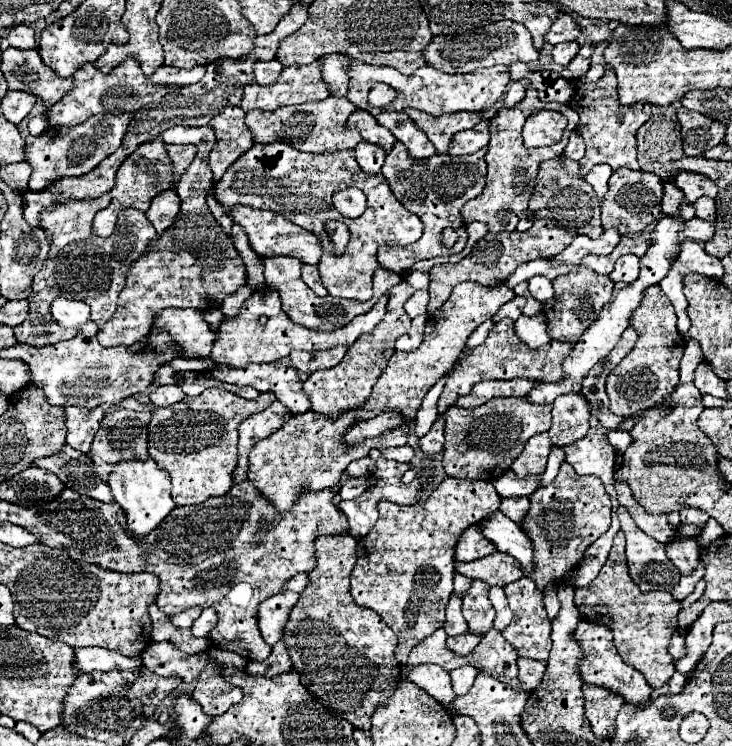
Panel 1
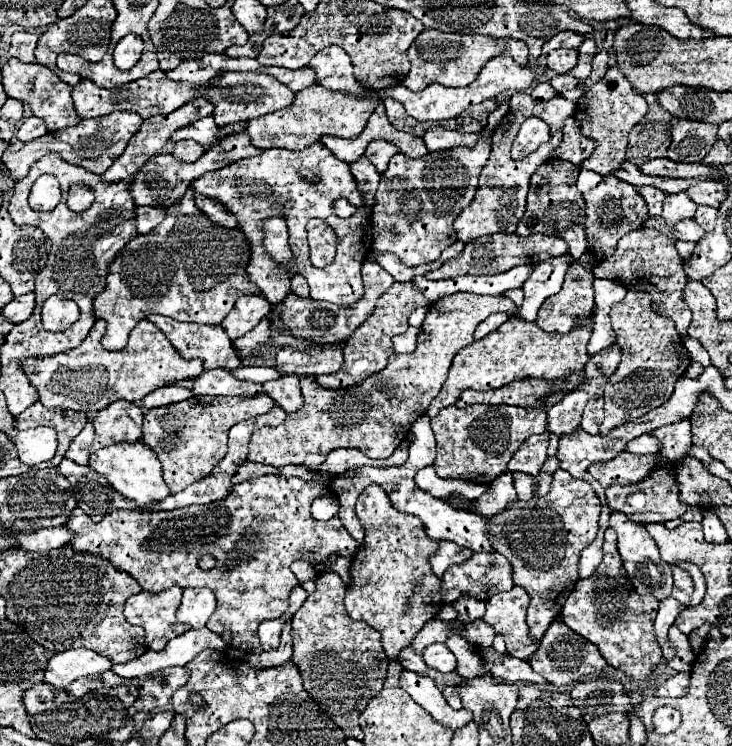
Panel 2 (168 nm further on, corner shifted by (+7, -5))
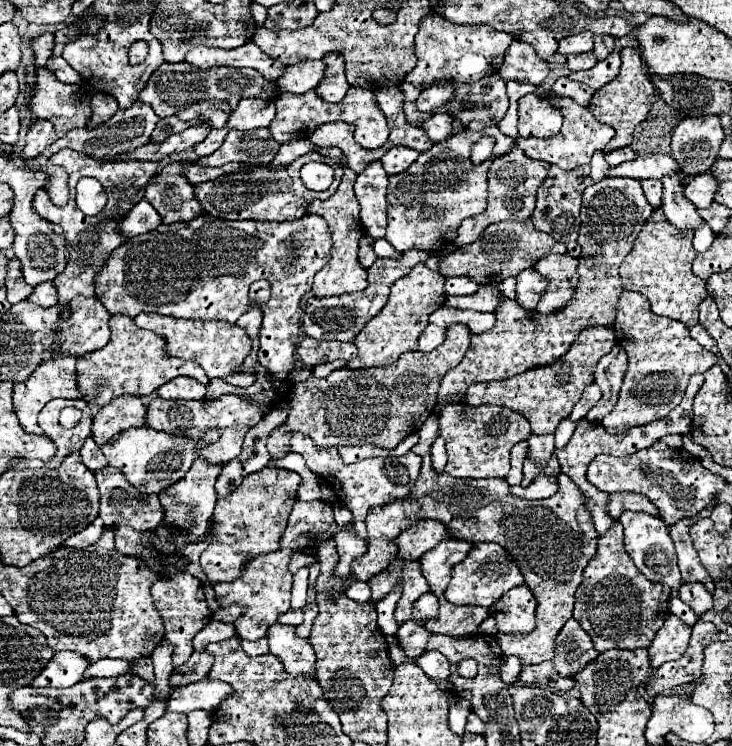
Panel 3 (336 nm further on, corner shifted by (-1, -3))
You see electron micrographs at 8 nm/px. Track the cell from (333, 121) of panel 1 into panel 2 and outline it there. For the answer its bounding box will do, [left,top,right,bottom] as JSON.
[245,85,377,151]

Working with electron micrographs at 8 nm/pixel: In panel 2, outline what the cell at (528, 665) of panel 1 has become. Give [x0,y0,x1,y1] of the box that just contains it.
[531,623,609,685]

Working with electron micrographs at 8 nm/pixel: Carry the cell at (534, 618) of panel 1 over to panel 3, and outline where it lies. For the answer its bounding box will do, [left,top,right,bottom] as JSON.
[491,585,537,633]

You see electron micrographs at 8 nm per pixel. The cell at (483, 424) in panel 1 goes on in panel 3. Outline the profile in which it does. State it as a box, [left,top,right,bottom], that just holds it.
[439,403,531,477]

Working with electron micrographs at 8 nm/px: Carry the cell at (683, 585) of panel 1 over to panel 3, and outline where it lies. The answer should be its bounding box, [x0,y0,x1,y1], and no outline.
[649,615,691,669]

